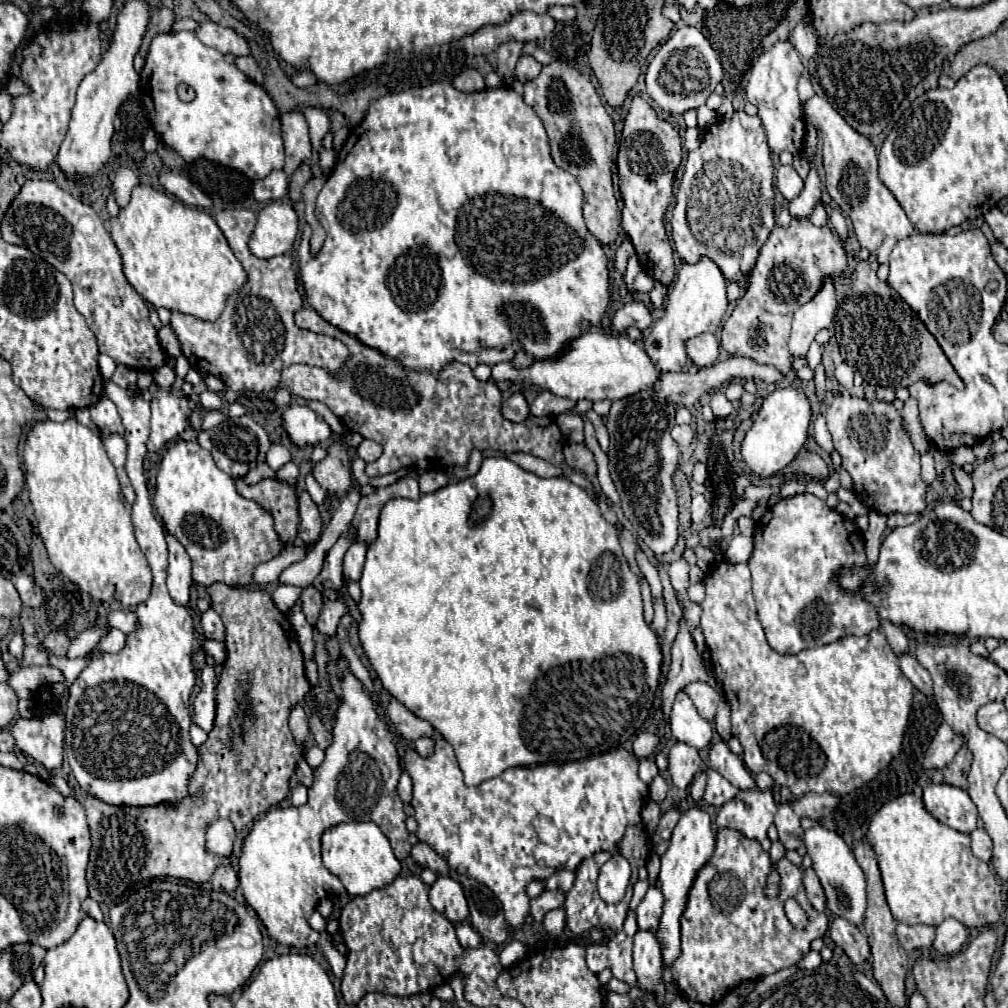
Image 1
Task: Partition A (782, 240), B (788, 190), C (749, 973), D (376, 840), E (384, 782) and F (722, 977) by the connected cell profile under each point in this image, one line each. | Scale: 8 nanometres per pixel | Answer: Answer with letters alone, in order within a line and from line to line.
A
B
C F
D
E

